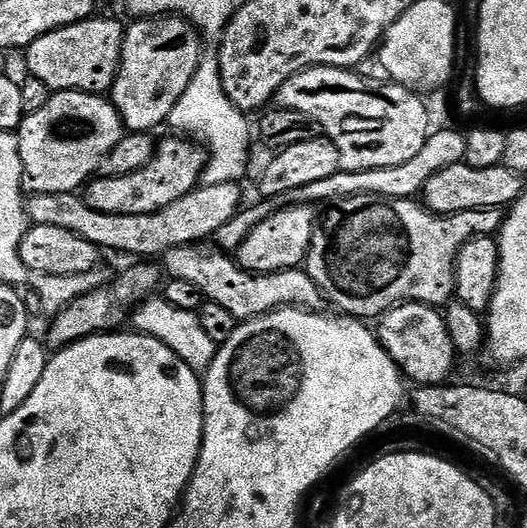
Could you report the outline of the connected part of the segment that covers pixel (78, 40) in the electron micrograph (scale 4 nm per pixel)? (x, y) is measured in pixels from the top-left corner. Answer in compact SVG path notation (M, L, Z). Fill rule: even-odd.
M101 17L85 19L76 25L56 29L25 48L25 70L44 81L51 92L86 91L89 95L109 92L118 72L123 34L123 24Z

